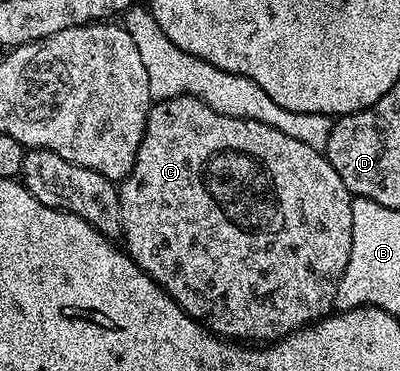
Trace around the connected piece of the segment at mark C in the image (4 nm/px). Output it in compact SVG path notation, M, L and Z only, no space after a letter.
M176 96L171 100L157 101L151 107L136 162L125 180L121 181L118 197L122 219L121 239L126 240L124 248L130 259L154 279L191 318L210 329L214 335L231 342L273 342L335 311L337 286L344 277L348 258L352 254L352 197L348 186L340 182L340 174L332 170L319 149L304 146L304 142L264 122L216 114L212 106L200 102L194 96Z

